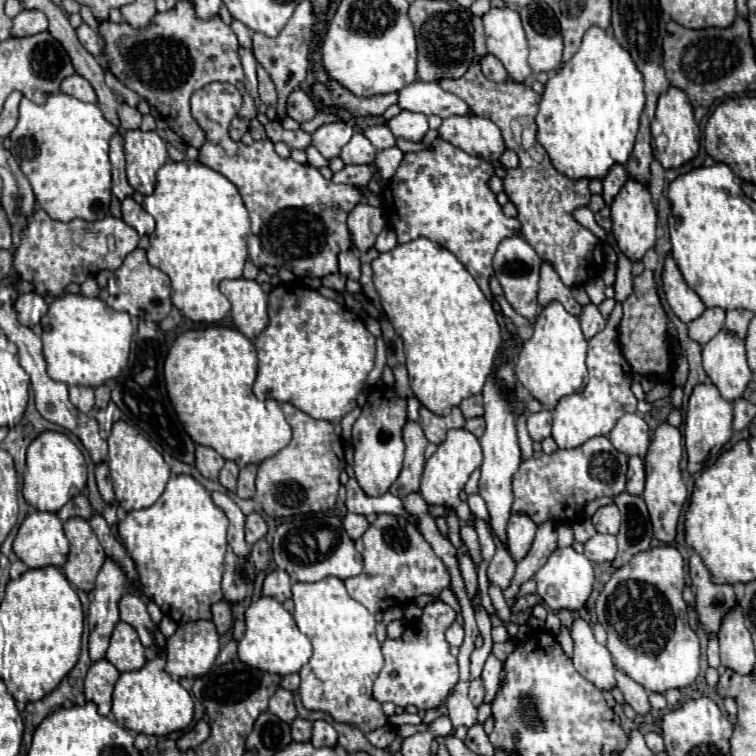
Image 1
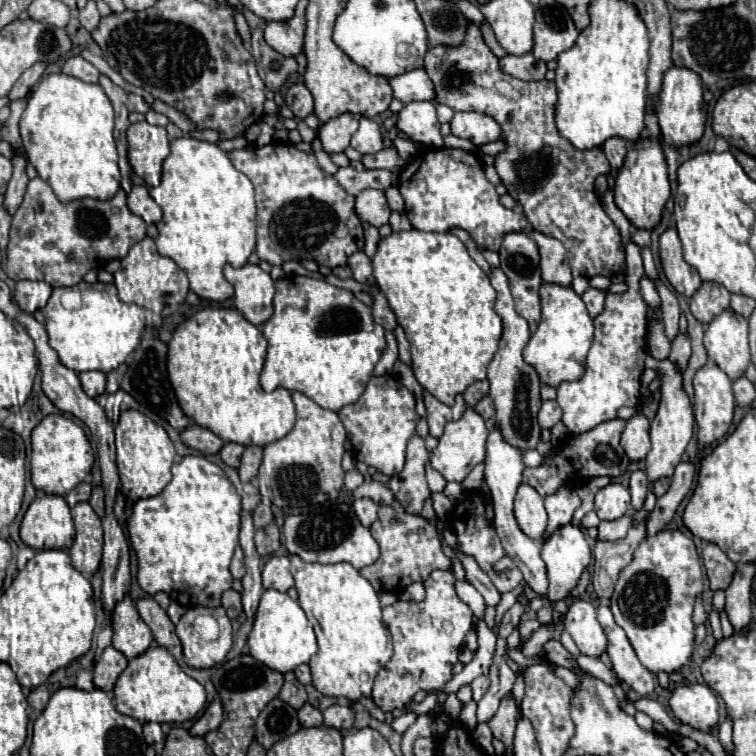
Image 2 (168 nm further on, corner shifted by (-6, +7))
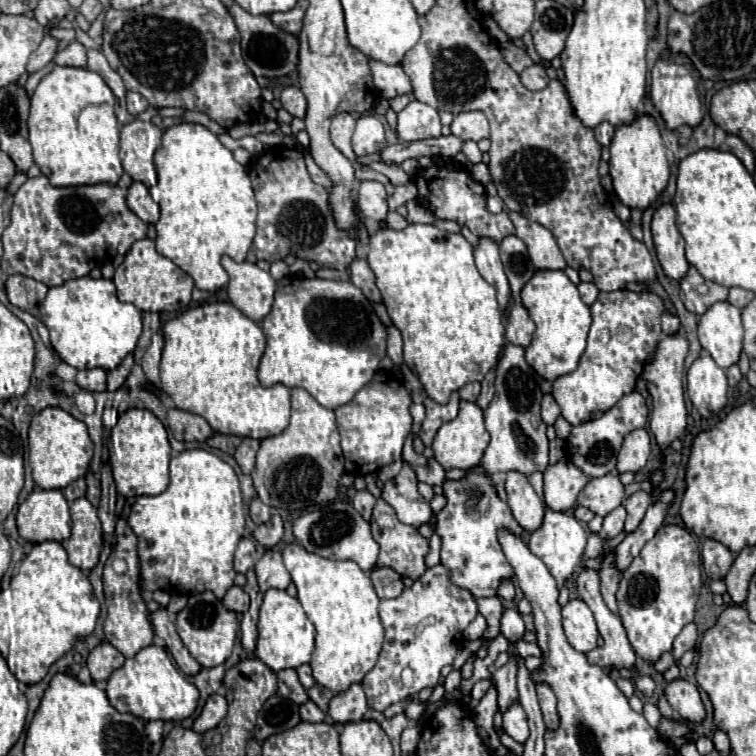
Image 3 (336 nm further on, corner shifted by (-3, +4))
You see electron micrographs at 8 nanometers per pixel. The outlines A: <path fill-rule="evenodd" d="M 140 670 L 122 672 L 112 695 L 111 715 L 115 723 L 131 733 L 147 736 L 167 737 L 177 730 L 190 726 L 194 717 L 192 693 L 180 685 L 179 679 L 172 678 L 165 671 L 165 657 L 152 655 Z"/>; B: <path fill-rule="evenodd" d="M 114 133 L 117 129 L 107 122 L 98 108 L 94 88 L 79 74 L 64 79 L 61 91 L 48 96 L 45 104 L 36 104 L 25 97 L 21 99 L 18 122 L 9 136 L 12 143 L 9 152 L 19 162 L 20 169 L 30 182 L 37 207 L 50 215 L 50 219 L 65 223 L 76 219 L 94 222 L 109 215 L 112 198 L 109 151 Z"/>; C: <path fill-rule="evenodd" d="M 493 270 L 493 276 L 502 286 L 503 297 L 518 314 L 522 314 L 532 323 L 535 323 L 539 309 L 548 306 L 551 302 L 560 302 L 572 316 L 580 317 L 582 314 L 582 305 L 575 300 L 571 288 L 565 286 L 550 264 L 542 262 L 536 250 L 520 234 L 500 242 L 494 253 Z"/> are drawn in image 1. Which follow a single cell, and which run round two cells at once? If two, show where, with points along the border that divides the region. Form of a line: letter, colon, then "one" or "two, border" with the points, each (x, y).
A: one
B: two, border (61, 91), (82, 101), (96, 104)
C: two, border (543, 263), (539, 269), (538, 289), (536, 292), (537, 306), (539, 308)

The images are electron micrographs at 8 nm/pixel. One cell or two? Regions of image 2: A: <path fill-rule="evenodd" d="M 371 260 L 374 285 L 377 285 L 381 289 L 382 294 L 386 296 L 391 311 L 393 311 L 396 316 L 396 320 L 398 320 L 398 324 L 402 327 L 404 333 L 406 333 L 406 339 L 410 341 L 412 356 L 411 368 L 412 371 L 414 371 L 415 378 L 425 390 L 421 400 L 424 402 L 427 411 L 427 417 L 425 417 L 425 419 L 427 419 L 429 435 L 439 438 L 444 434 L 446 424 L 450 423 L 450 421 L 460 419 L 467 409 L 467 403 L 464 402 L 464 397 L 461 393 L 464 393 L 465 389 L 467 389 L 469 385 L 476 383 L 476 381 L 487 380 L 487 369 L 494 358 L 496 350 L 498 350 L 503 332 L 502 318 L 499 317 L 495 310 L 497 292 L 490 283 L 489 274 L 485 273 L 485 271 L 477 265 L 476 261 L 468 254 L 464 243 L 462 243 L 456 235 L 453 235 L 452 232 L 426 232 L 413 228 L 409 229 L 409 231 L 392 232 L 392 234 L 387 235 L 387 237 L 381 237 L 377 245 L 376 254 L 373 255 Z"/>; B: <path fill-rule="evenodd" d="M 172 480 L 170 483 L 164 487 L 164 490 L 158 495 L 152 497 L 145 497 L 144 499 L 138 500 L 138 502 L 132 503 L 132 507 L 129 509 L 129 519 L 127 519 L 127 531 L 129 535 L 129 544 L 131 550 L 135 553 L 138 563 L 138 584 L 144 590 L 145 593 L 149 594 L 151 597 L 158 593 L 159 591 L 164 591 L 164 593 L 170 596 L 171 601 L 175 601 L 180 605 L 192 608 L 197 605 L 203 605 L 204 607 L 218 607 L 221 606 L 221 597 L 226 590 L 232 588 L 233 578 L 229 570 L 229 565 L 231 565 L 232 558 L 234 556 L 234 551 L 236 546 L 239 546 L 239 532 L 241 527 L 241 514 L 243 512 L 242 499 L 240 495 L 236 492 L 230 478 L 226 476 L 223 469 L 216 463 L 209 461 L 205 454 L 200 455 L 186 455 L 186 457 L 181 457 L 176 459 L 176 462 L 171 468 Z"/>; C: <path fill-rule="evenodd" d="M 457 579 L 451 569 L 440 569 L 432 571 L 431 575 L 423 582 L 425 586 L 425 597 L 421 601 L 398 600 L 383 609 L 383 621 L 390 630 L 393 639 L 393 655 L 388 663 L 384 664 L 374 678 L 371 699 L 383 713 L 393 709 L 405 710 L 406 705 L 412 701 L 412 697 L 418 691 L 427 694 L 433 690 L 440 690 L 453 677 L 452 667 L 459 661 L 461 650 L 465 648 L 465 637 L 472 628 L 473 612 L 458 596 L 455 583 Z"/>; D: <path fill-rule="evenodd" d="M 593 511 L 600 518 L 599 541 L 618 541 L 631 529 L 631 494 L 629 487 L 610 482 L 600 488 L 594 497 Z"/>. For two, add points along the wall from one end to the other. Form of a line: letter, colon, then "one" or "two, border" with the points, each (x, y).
A: two, border (424, 391), (429, 391), (448, 405), (454, 401), (454, 397), (457, 394), (460, 394)
B: one
C: one
D: two, border (630, 513), (622, 514), (611, 520), (600, 520)

